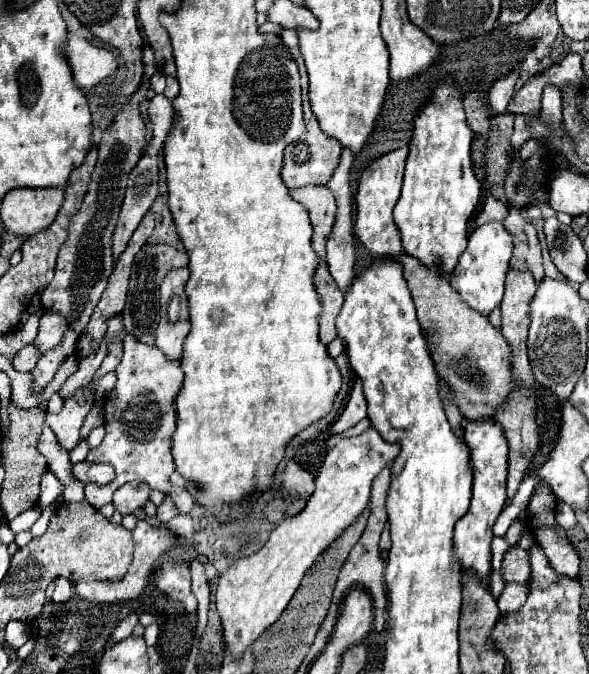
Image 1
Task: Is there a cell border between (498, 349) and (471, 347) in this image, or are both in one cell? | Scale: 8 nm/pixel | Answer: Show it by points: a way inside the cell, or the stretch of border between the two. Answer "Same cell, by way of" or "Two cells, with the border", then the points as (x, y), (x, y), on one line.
Same cell, by way of (484, 341)

